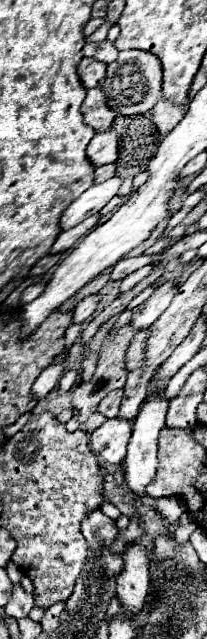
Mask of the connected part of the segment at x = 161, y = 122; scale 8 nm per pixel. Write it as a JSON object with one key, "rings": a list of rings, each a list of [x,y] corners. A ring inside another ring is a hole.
{"rings":[[[159,100],[159,104],[151,110],[151,114],[153,114],[153,122],[161,136],[169,134],[169,130],[185,116],[185,108],[187,106],[175,106],[171,102]]]}

